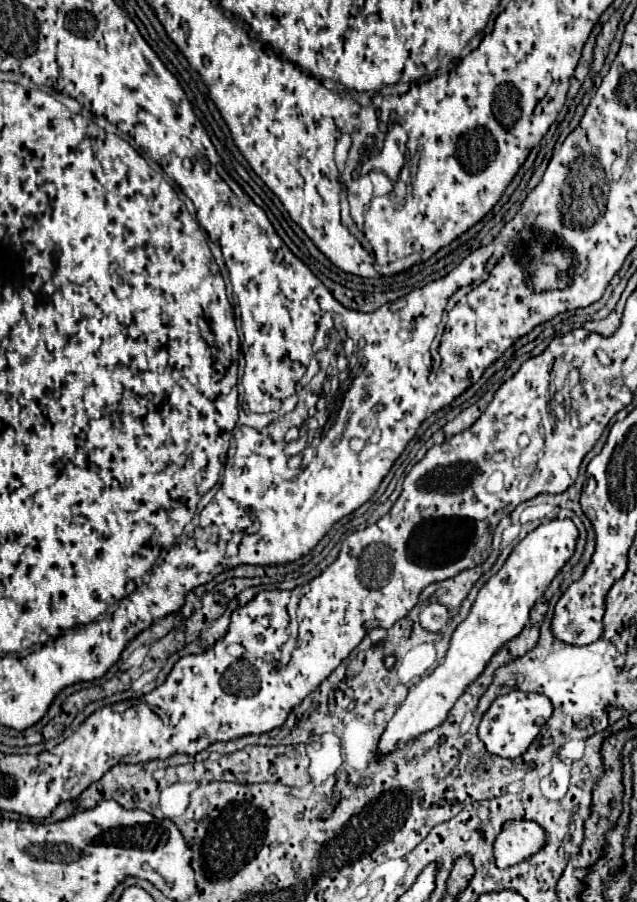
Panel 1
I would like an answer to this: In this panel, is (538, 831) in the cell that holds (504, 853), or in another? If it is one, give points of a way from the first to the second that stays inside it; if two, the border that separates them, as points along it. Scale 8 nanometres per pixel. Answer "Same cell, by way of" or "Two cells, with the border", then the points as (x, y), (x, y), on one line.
Same cell, by way of (505, 854)

